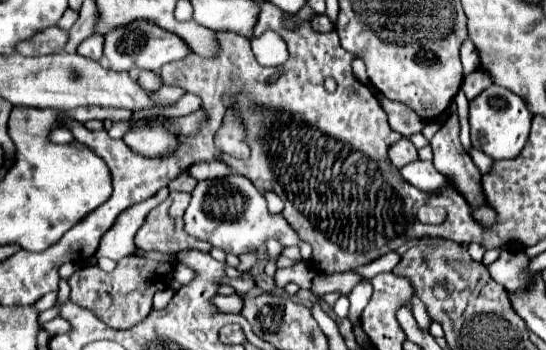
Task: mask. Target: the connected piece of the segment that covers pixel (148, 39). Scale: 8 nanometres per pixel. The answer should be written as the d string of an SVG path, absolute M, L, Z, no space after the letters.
M128 23L128 25L114 27L106 35L106 43L104 43L104 57L108 57L110 67L114 71L130 71L134 67L160 71L162 65L180 61L190 51L192 49L188 47L188 43L182 37L178 37L176 33L170 33L162 27L156 27L156 23Z

